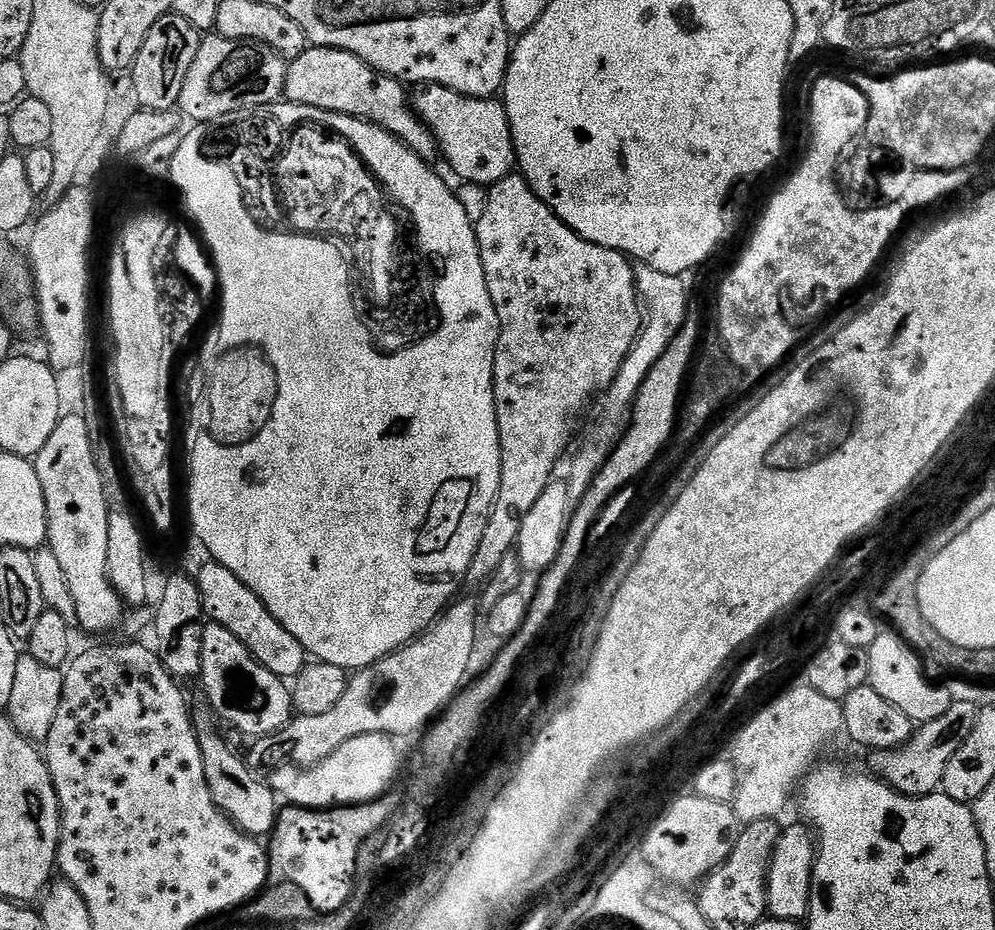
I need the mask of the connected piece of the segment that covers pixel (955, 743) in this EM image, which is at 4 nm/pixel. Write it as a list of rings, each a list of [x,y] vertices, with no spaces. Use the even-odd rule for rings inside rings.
[[[957,699],[942,714],[942,718],[923,721],[918,731],[905,744],[897,748],[887,748],[881,752],[873,751],[871,771],[879,776],[884,783],[890,785],[895,792],[904,796],[930,796],[943,785],[946,766],[954,754],[970,738],[970,730],[974,730],[977,705],[968,700]]]

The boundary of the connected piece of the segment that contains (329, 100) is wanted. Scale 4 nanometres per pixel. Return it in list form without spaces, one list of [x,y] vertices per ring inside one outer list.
[[[309,46],[297,60],[288,64],[283,99],[289,104],[317,108],[325,114],[337,112],[343,116],[359,116],[360,119],[368,120],[372,124],[384,128],[390,134],[394,134],[406,146],[410,146],[410,150],[417,152],[422,159],[431,161],[432,155],[435,157],[438,152],[436,139],[433,138],[431,130],[421,122],[420,117],[410,107],[409,93],[407,91],[404,93],[403,87],[405,88],[405,85],[397,77],[378,74],[376,69],[369,66],[362,58],[358,58],[346,50]]]

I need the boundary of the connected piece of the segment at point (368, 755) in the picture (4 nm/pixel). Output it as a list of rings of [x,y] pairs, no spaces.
[[[362,734],[358,738],[350,738],[330,758],[318,762],[312,768],[293,768],[285,766],[275,769],[271,773],[270,787],[281,801],[298,808],[310,808],[313,810],[331,810],[341,806],[359,806],[368,804],[371,800],[379,800],[389,791],[388,788],[400,776],[400,752],[396,749],[397,741],[391,736],[382,734]]]

